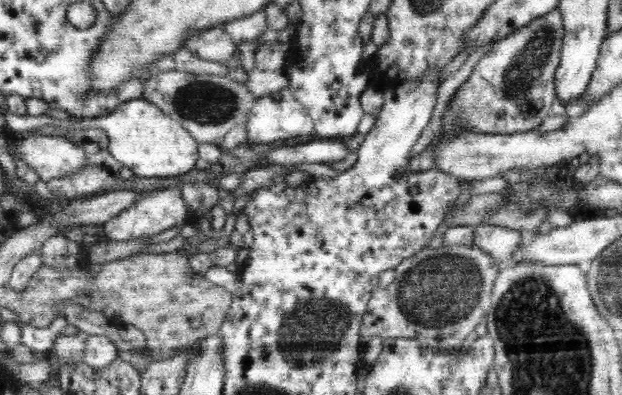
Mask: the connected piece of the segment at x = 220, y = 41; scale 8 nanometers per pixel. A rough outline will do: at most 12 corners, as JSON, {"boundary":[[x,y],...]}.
{"boundary":[[223,26],[194,33],[184,46],[203,60],[231,60],[237,45]]}

